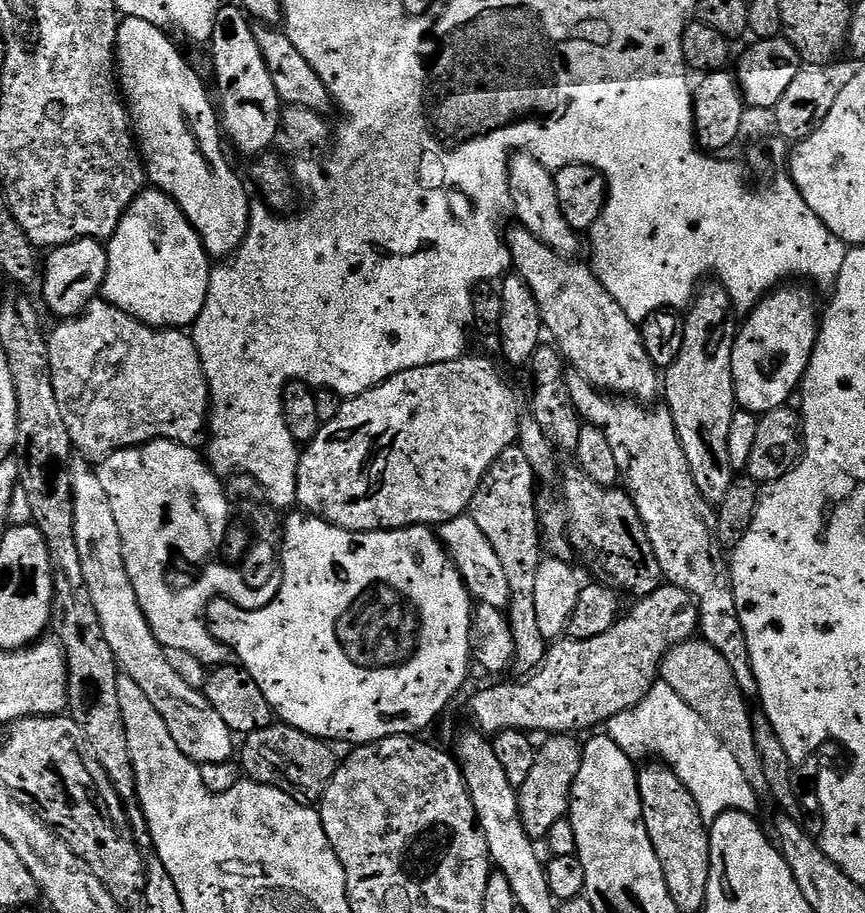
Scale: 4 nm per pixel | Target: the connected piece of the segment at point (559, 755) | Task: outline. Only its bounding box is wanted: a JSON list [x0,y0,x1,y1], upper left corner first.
[518,734,584,842]

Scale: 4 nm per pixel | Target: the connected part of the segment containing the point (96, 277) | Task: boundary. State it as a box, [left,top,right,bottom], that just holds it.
[42,240,108,321]

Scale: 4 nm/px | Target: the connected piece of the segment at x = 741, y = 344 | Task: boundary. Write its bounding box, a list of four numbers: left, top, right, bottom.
[732,286,821,414]

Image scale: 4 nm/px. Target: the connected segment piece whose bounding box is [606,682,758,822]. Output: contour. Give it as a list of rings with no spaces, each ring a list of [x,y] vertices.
[[[657,682],[632,709],[628,709],[622,714],[614,714],[614,718],[610,718],[606,725],[606,735],[614,742],[618,742],[618,746],[622,746],[622,750],[626,750],[626,754],[631,760],[639,761],[640,756],[652,756],[648,758],[655,758],[672,768],[674,774],[678,774],[682,786],[686,786],[686,790],[690,790],[705,821],[714,821],[724,812],[752,814],[757,811],[755,808],[758,793],[752,789],[750,782],[746,782],[746,774],[742,774],[738,762],[734,762],[734,754],[730,754],[730,750],[726,750],[726,746],[716,737],[714,730],[710,730],[710,726],[706,726],[702,717],[694,710],[690,710],[690,706],[686,706],[686,702],[682,702],[682,698],[678,698],[678,694],[674,694],[674,690],[670,690],[670,686]]]

